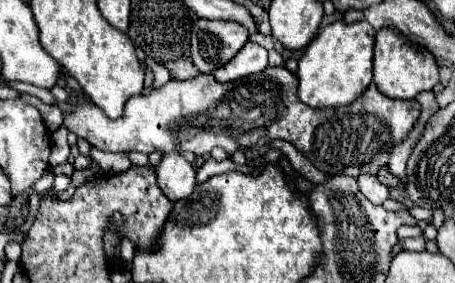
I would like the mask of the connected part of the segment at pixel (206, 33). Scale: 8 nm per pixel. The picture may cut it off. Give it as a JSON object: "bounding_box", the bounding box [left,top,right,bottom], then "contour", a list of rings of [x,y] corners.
{"bounding_box":[192,19,248,73],"contour":[[[198,19],[192,27],[192,61],[202,73],[228,63],[248,41],[242,23],[222,19]]]}

